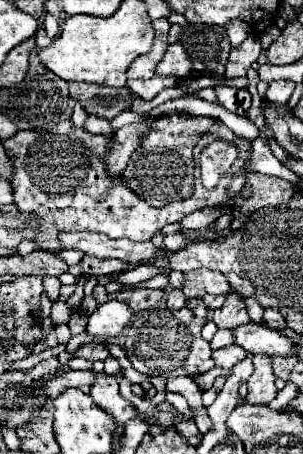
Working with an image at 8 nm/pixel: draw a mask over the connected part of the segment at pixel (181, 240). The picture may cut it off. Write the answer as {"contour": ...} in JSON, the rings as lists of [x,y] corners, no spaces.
{"contour":[[[167,234],[165,236],[165,248],[169,252],[177,252],[179,248],[185,248],[187,244],[189,244],[189,240],[185,234]]]}

